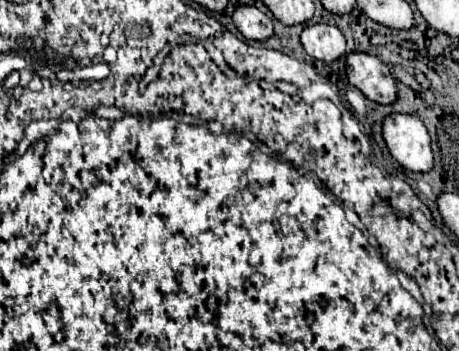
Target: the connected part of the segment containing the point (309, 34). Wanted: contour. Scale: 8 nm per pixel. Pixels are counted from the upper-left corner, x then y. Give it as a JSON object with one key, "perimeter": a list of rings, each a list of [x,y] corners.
{"perimeter":[[[311,25],[301,33],[301,45],[307,55],[333,63],[345,55],[345,37],[333,25]]]}

